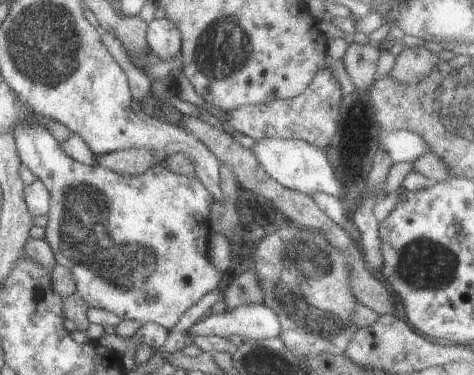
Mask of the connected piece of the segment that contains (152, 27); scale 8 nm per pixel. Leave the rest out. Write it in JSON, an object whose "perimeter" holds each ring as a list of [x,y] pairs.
{"perimeter":[[[165,17],[149,21],[144,39],[148,51],[158,59],[167,60],[180,52],[178,27]]]}

